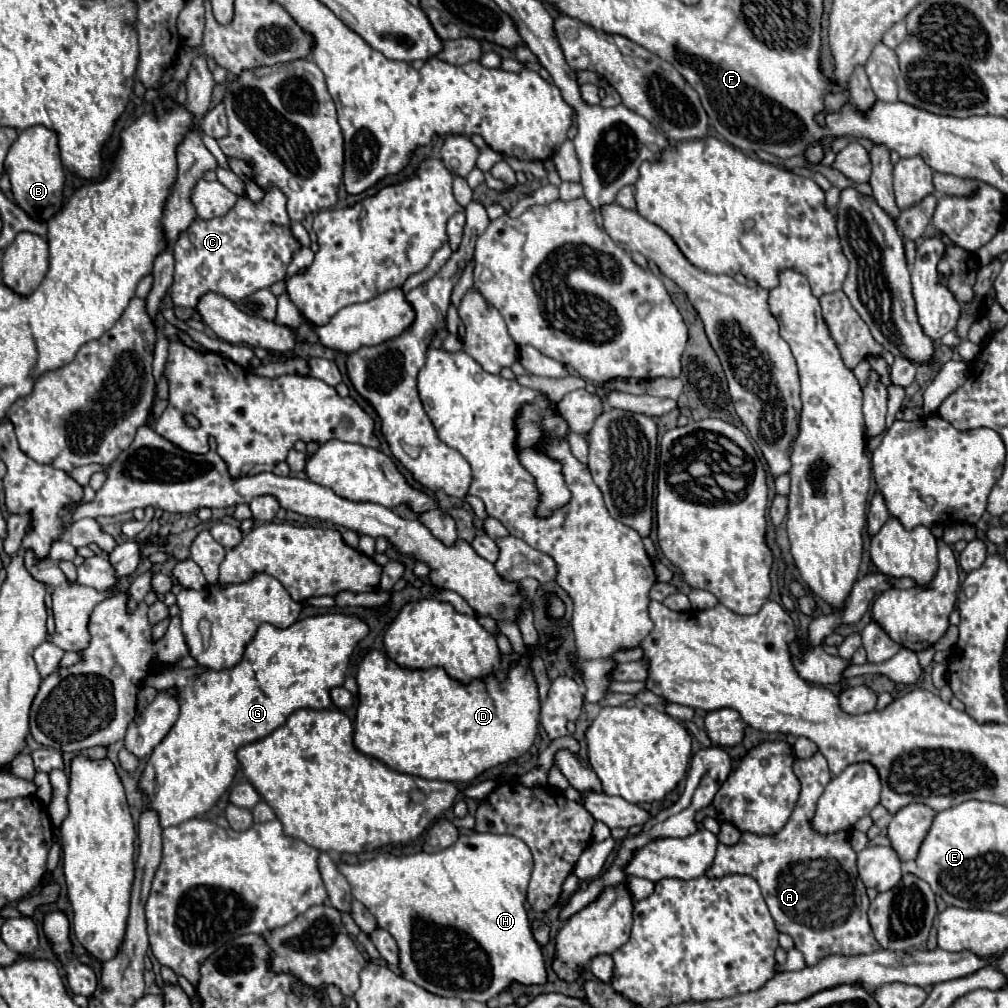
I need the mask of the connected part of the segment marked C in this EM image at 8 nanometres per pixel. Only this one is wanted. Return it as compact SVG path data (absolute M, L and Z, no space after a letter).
M267 187L261 203L251 203L239 197L237 205L223 217L209 221L193 221L175 243L175 275L169 289L175 307L195 309L199 299L213 291L237 303L259 289L267 289L285 279L291 255L301 245L289 233L289 215L285 211L287 199L279 189Z

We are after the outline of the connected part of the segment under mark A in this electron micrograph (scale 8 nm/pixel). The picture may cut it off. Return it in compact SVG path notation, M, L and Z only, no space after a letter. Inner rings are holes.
M821 753L813 755L811 759L797 759L793 763L793 773L801 781L801 793L787 825L779 833L769 835L769 837L743 831L739 843L735 845L719 843L715 861L707 869L707 877L723 877L731 873L741 873L741 875L751 875L753 879L757 879L763 891L765 903L771 911L771 917L777 925L777 931L793 937L795 949L803 953L805 963L809 967L827 955L855 955L855 953L879 951L881 945L875 941L869 927L867 912L870 899L863 881L857 877L857 867L855 867L857 853L849 845L849 831L837 831L837 833L825 835L825 833L815 831L811 825L817 801L821 797L821 789L825 789L827 783L831 781L831 771L827 767L827 761Z

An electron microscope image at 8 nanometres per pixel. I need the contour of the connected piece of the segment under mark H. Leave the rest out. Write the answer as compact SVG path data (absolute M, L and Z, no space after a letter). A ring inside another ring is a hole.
M471 833L461 835L457 843L439 853L415 853L407 857L379 853L361 865L345 865L339 861L337 867L349 881L351 895L361 901L377 919L377 925L387 929L397 941L403 977L429 993L465 1001L489 1001L507 991L515 981L525 987L547 981L545 959L531 935L525 911L533 857L521 839L513 835Z

